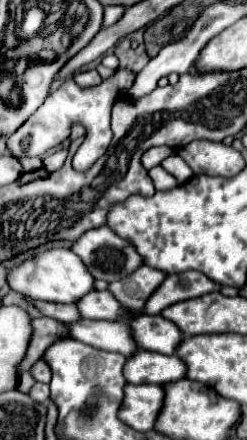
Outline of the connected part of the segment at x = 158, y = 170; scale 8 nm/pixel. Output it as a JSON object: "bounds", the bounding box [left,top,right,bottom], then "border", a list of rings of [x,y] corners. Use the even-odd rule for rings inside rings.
{"bounds":[149,165,179,191],"border":[[[161,165],[153,167],[153,169],[149,171],[149,175],[151,175],[151,179],[153,179],[153,183],[155,183],[155,189],[157,189],[157,191],[175,189],[175,187],[177,187],[177,183],[179,183],[179,181],[177,181],[171,173],[167,173]]]}

